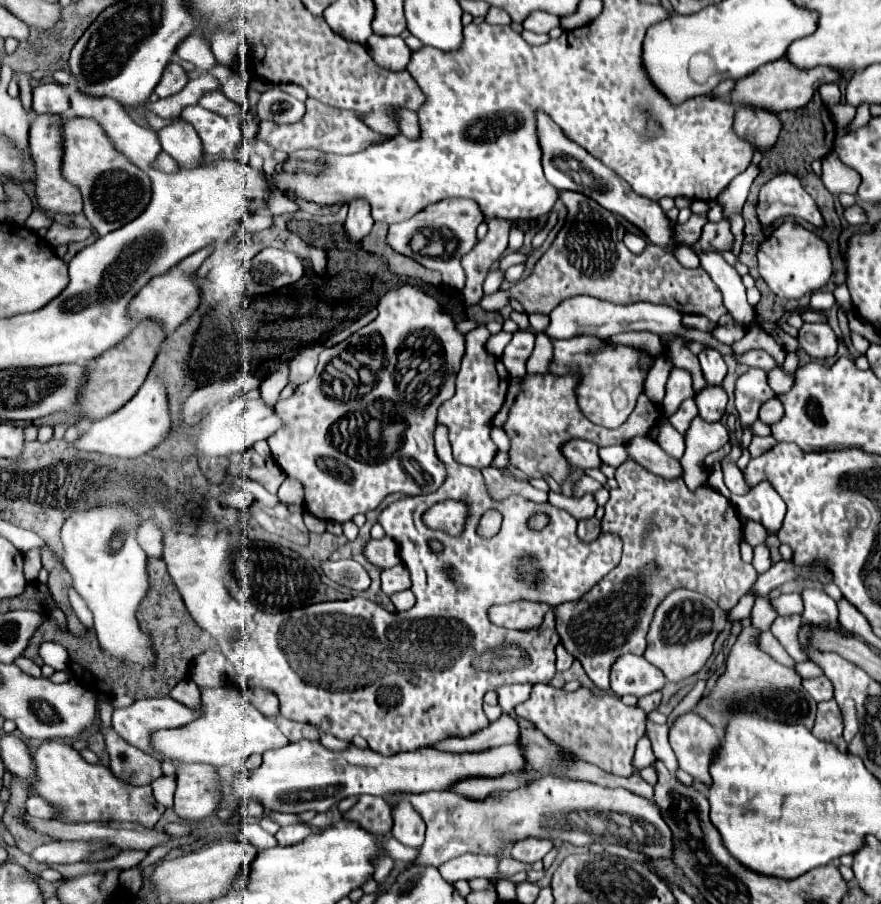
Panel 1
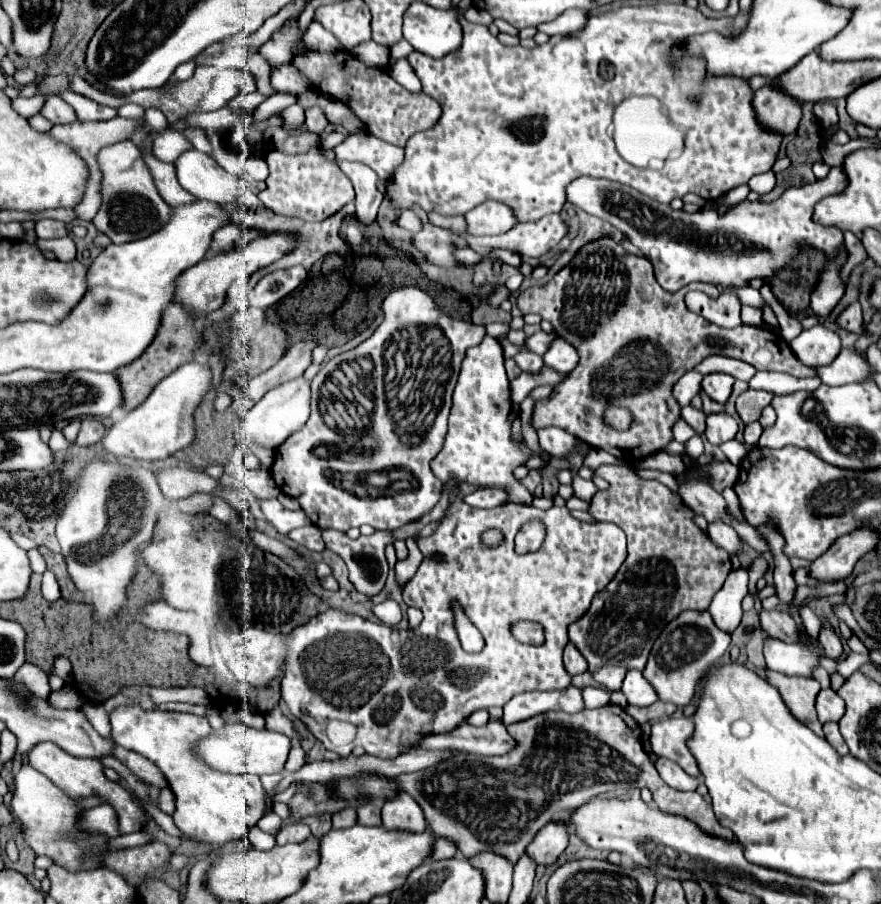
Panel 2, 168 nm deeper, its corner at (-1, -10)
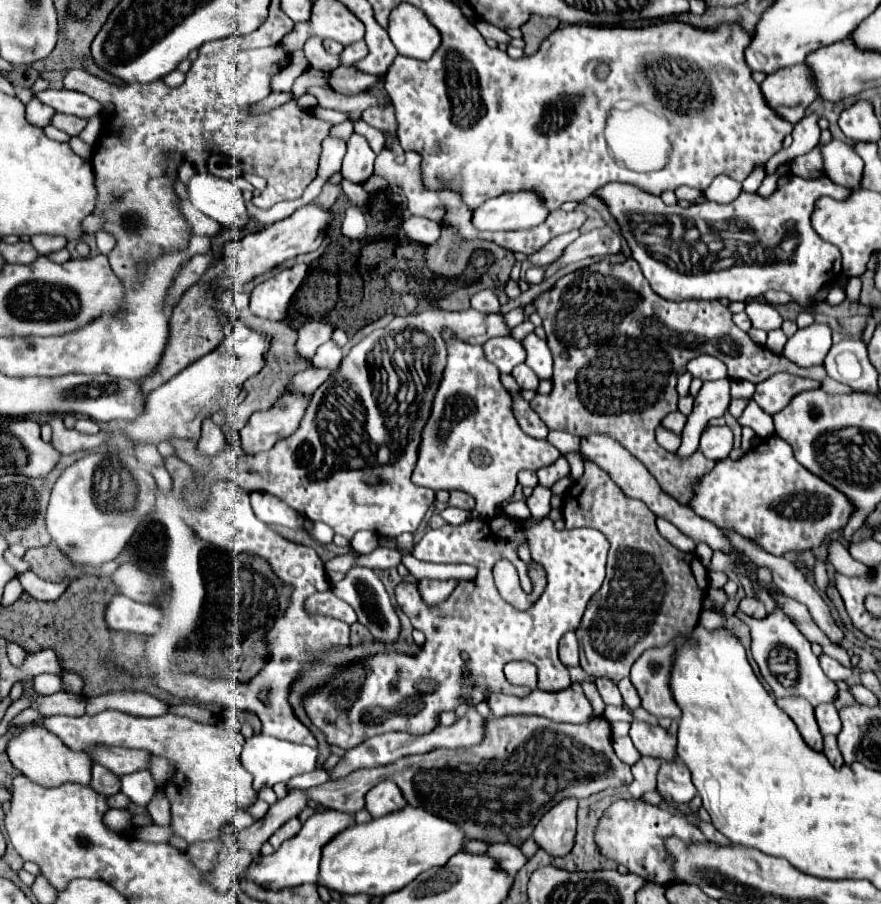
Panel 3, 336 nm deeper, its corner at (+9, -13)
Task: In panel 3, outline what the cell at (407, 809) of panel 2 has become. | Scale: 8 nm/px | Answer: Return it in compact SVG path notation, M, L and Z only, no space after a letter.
M381 781L379 785L375 785L367 795L367 809L371 811L373 817L381 817L381 815L389 815L397 809L403 809L407 805L407 801L401 795L401 789L393 783L393 781Z

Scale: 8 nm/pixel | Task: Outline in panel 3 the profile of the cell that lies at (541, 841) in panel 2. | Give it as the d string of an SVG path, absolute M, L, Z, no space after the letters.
M567 797L551 807L535 827L535 841L551 855L567 855L575 845L577 799Z

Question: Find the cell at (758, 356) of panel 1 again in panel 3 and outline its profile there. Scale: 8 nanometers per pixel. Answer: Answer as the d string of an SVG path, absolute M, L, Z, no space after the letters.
M699 355L687 363L687 371L701 381L715 381L727 377L727 367L713 355Z

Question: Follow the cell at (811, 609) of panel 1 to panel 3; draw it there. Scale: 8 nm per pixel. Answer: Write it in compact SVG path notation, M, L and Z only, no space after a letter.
M821 655L821 669L823 673L831 679L831 681L847 681L851 677L851 669L849 667L843 667L839 661L835 661L833 657L827 657L827 655Z

